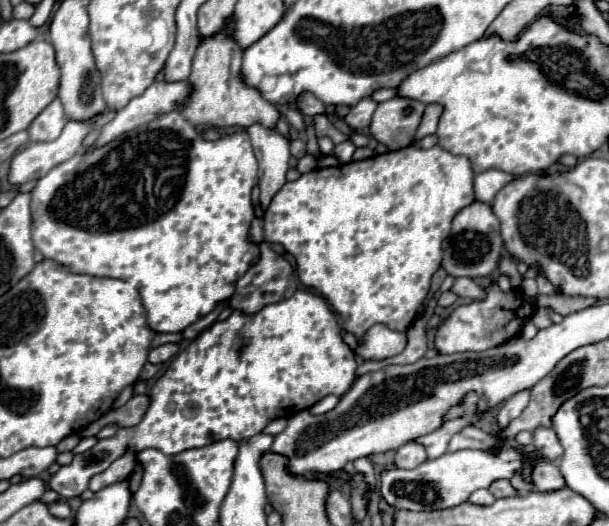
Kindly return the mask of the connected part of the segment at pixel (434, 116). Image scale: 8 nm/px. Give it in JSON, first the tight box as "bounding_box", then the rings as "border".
{"bounding_box":[415,103,443,141],"border":[[[437,103],[427,105],[425,115],[423,115],[423,119],[421,119],[421,125],[419,125],[417,133],[415,133],[415,141],[421,139],[421,137],[425,137],[425,135],[431,135],[431,133],[437,131],[437,123],[439,123],[441,113],[443,113],[443,105],[437,105]]]}

